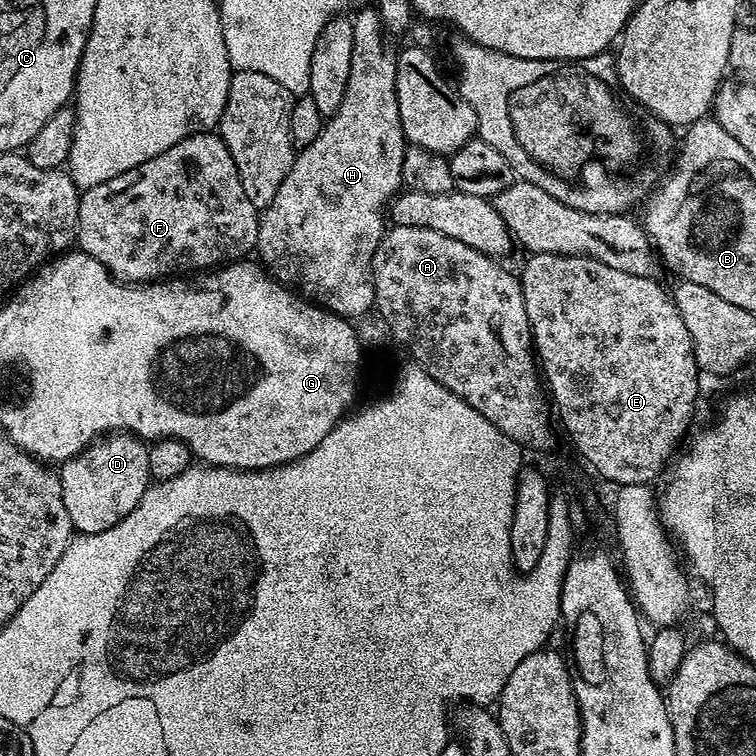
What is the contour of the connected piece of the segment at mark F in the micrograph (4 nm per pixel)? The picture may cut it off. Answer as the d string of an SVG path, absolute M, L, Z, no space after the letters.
M215 131L193 132L182 142L174 142L170 150L162 150L158 158L150 158L150 162L142 162L142 166L134 166L134 170L126 170L126 174L118 174L110 178L110 182L102 182L93 188L85 188L80 193L80 205L78 206L78 226L76 227L75 243L79 251L90 254L90 258L98 258L102 266L116 277L117 281L129 284L141 282L159 282L165 278L176 278L181 274L200 274L205 270L215 269L217 266L240 262L249 251L255 249L258 238L258 226L260 218L258 210L246 198L242 190L242 182L238 178L238 166L234 166L234 158L226 146L226 142Z

